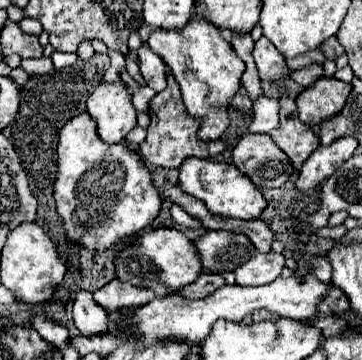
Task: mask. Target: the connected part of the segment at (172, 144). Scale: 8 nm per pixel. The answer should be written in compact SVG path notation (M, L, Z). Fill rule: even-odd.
M167 68L167 88L163 92L157 92L149 104L149 116L151 124L147 128L147 138L139 144L139 154L149 160L157 168L179 168L185 158L215 158L221 154L227 144L223 138L219 140L201 140L197 136L199 120L191 114L187 114L187 108L181 100L179 84L175 82L171 70Z

